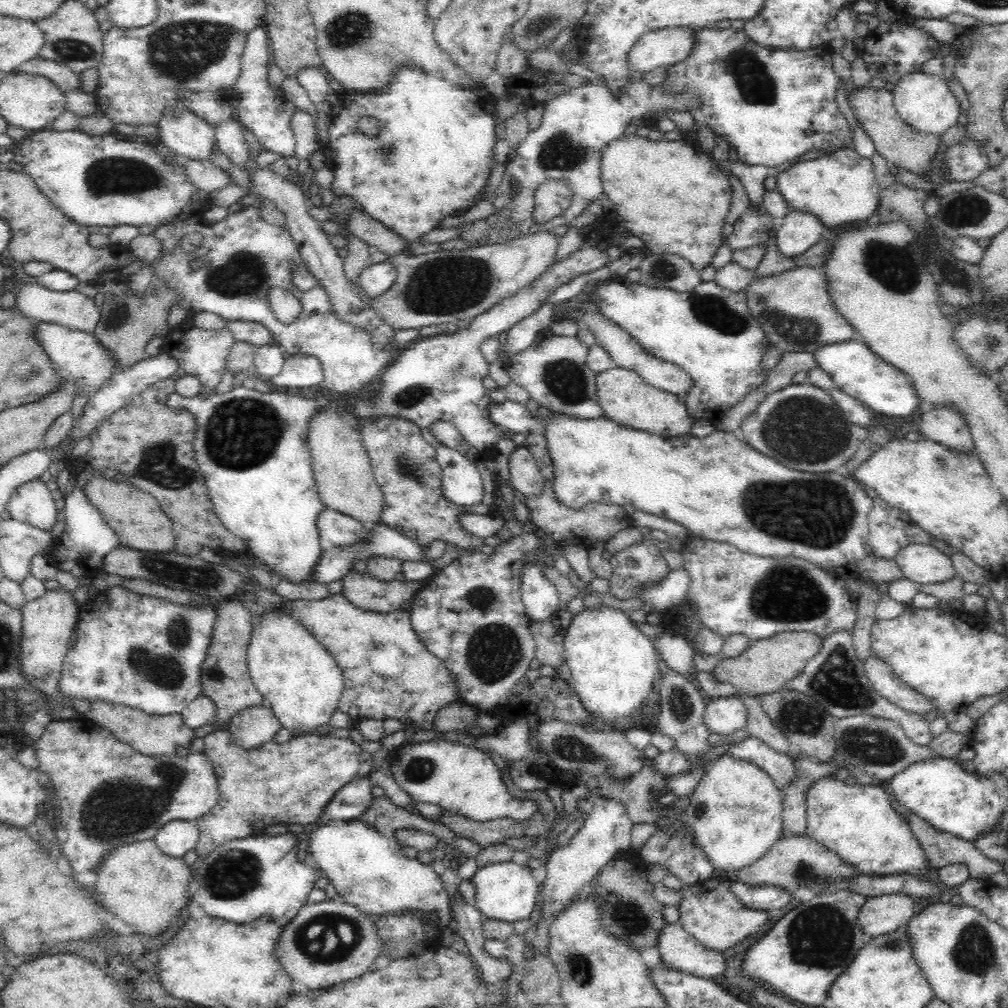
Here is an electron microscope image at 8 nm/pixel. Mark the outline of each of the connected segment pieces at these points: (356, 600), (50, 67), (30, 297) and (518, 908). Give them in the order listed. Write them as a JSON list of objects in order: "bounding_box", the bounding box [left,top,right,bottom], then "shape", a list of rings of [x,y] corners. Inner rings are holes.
[{"bounding_box":[338,569,425,612],"shape":[[[354,569],[348,570],[338,581],[342,587],[340,594],[348,602],[376,612],[398,610],[405,602],[412,601],[425,584],[425,580],[378,580]]]},{"bounding_box":[13,56,78,92],"shape":[[[40,56],[28,60],[27,63],[19,64],[19,67],[15,68],[13,72],[44,76],[51,80],[62,92],[78,90],[78,74],[76,72],[58,61],[46,60]]]},{"bounding_box":[10,281,100,333],"shape":[[[21,281],[15,284],[10,292],[15,294],[14,307],[18,309],[18,312],[33,318],[35,321],[61,324],[68,328],[91,333],[94,332],[94,326],[98,324],[98,318],[100,318],[100,311],[94,305],[94,299],[87,298],[75,289],[68,292],[58,292],[48,290],[37,281],[34,283]]]},{"bounding_box":[471,860,541,922],"shape":[[[514,860],[510,862],[494,862],[481,866],[473,876],[471,882],[476,886],[475,907],[483,917],[516,922],[529,918],[539,900],[541,884],[532,877],[532,869],[528,865]]]}]

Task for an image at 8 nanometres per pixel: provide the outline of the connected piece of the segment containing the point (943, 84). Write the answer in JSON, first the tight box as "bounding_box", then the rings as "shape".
{"bounding_box":[893,71,960,136],"shape":[[[920,71],[911,72],[900,77],[893,90],[893,102],[898,116],[908,127],[925,136],[939,136],[951,126],[956,125],[960,116],[960,105],[950,89],[948,81],[942,75],[923,74]]]}

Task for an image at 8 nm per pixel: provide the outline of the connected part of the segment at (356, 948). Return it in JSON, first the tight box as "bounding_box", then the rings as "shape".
{"bounding_box":[274,898,383,990],"shape":[[[332,898],[302,906],[296,916],[282,926],[274,949],[276,961],[288,976],[312,990],[362,976],[383,950],[372,919],[357,906]]]}

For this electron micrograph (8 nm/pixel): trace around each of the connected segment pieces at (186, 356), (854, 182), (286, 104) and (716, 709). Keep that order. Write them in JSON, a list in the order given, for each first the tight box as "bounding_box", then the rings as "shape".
[{"bounding_box":[161,319,235,389],"shape":[[[186,319],[168,331],[161,353],[173,356],[178,367],[184,370],[186,375],[194,376],[202,387],[213,389],[219,386],[222,376],[228,370],[226,360],[234,344],[235,339],[228,329],[204,330],[194,325],[191,319]]]},{"bounding_box":[775,148,881,235],"shape":[[[850,148],[838,149],[831,155],[821,156],[817,159],[793,162],[789,167],[775,173],[775,179],[777,190],[784,197],[789,208],[815,214],[828,228],[829,235],[839,229],[866,222],[878,206],[881,190],[872,170],[871,159],[862,158],[854,149]]]},{"bounding_box":[235,26,297,157],"shape":[[[264,26],[252,28],[246,36],[246,44],[241,56],[240,76],[235,84],[240,92],[240,101],[236,110],[236,120],[245,128],[253,132],[262,150],[269,150],[288,157],[295,154],[294,131],[290,128],[290,116],[297,110],[297,106],[290,102],[284,91],[272,89],[268,85],[268,66],[270,62],[269,40]]]},{"bounding_box":[704,697,748,736],"shape":[[[714,697],[706,701],[704,722],[712,733],[728,736],[747,726],[748,709],[740,698]]]}]

